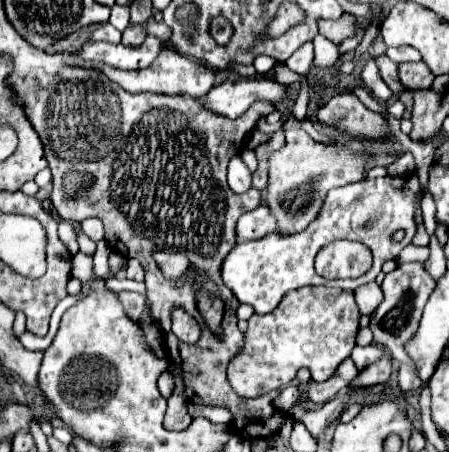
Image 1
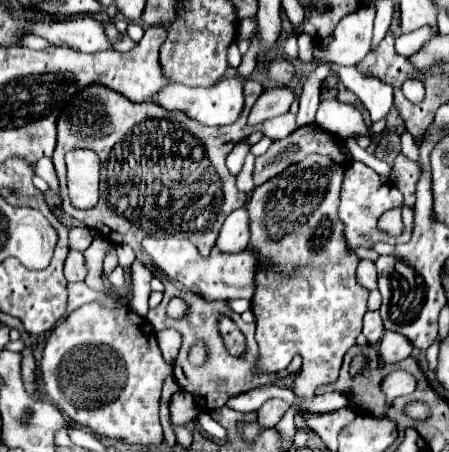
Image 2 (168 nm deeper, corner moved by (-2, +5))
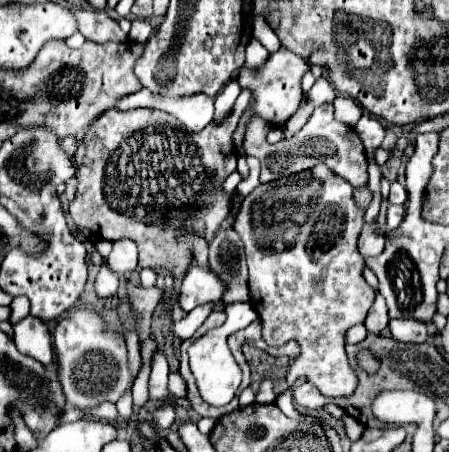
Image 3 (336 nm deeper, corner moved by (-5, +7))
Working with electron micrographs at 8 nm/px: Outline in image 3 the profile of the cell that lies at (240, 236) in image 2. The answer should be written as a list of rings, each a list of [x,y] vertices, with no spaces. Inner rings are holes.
[[[221,227],[209,243],[209,265],[227,285],[227,297],[223,297],[225,303],[249,301],[243,243],[233,227]]]

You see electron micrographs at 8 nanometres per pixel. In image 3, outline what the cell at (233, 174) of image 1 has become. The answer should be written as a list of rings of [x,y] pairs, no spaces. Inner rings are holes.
[[[247,157],[247,165],[249,165],[249,177],[243,179],[239,185],[237,185],[237,191],[239,195],[247,197],[257,185],[259,185],[259,161],[255,157]]]

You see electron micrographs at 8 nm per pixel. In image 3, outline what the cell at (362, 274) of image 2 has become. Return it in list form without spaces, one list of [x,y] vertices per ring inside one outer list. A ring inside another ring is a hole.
[[[365,225],[359,237],[359,253],[361,257],[377,257],[379,253],[383,253],[383,237],[377,235],[377,225]]]

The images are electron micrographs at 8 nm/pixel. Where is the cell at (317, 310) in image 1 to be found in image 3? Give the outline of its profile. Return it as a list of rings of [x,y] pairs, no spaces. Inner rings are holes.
[[[327,169],[327,179],[313,179],[311,171],[301,171],[281,177],[273,183],[259,185],[249,193],[235,217],[235,231],[243,239],[249,259],[249,291],[252,307],[263,323],[263,339],[271,347],[283,347],[289,341],[301,345],[295,373],[289,375],[289,385],[299,377],[307,377],[323,395],[345,397],[355,391],[357,377],[347,363],[345,333],[365,321],[375,293],[363,277],[363,259],[357,251],[357,239],[363,229],[363,213],[351,201],[351,185]]]

